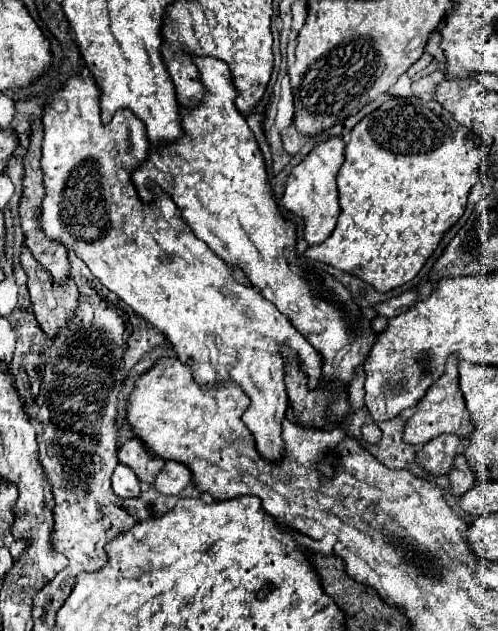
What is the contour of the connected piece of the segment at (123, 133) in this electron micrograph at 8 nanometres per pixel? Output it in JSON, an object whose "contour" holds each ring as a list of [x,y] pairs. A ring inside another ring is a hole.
{"contour":[[[82,73],[72,75],[60,91],[47,99],[42,113],[42,129],[44,139],[40,169],[44,173],[44,201],[40,225],[44,233],[52,239],[60,239],[60,243],[76,251],[76,255],[88,265],[92,275],[98,277],[104,287],[124,299],[124,303],[128,303],[140,317],[160,327],[160,331],[172,343],[178,359],[192,367],[198,383],[214,383],[220,375],[228,375],[234,383],[238,383],[250,397],[250,405],[240,419],[250,429],[260,457],[272,465],[278,463],[284,453],[282,421],[288,405],[284,387],[286,361],[282,357],[282,347],[288,347],[296,353],[300,369],[308,379],[306,387],[312,387],[312,391],[322,383],[320,353],[290,323],[290,319],[276,309],[274,303],[262,297],[260,291],[254,287],[236,285],[236,281],[230,277],[230,267],[224,261],[220,261],[220,269],[218,263],[216,271],[210,269],[212,253],[208,245],[196,239],[190,227],[176,217],[174,205],[166,207],[166,203],[158,203],[156,199],[150,205],[140,203],[140,209],[132,209],[132,199],[140,197],[134,189],[130,173],[148,155],[146,127],[130,109],[118,109],[114,119],[104,125],[100,121],[100,87],[92,73],[86,77],[82,77]]]}

